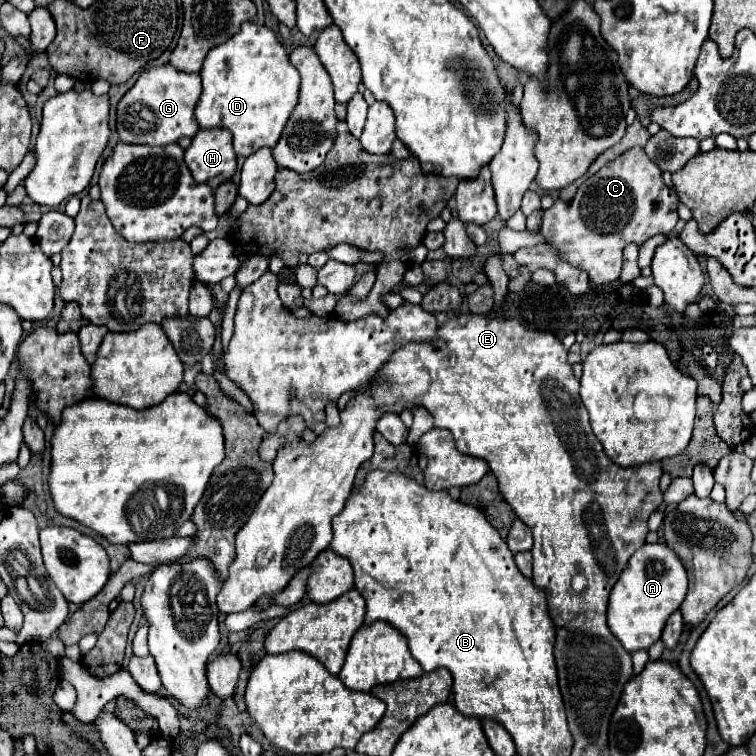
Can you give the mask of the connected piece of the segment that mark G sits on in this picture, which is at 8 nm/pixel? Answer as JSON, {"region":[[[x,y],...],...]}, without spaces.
{"region":[[[161,65],[143,71],[137,83],[121,97],[117,105],[119,141],[133,145],[165,147],[169,143],[177,143],[181,137],[193,137],[197,133],[193,109],[199,95],[201,95],[199,75],[183,73],[171,65]]]}

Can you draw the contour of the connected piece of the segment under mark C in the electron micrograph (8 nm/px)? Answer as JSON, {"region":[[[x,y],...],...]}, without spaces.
{"region":[[[633,147],[633,149],[625,151],[623,155],[619,155],[617,159],[613,159],[603,169],[599,169],[593,177],[589,177],[577,189],[573,201],[565,203],[559,199],[553,203],[553,207],[545,209],[539,233],[545,237],[547,245],[557,249],[561,259],[569,261],[569,265],[573,265],[573,267],[587,271],[595,285],[605,285],[605,283],[613,283],[615,279],[619,279],[623,249],[627,243],[641,245],[647,239],[651,239],[653,235],[659,235],[659,233],[667,235],[673,231],[673,227],[679,221],[677,205],[679,205],[677,193],[673,189],[665,187],[659,167],[645,155],[643,147]]]}

